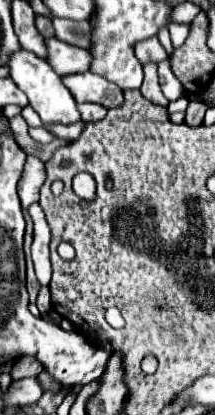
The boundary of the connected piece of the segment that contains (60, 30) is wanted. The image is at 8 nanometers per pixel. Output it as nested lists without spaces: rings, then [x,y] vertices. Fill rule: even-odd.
[[[54,17],[52,25],[54,25],[56,37],[60,41],[66,41],[70,45],[78,45],[78,47],[84,47],[84,49],[86,49],[86,45],[90,45],[90,25],[88,25],[88,21],[72,21],[72,19]]]

